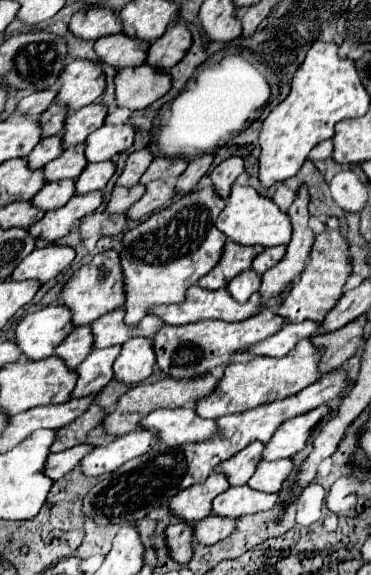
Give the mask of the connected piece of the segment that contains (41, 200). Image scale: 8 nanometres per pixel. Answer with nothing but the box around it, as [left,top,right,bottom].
[31,179,75,211]

